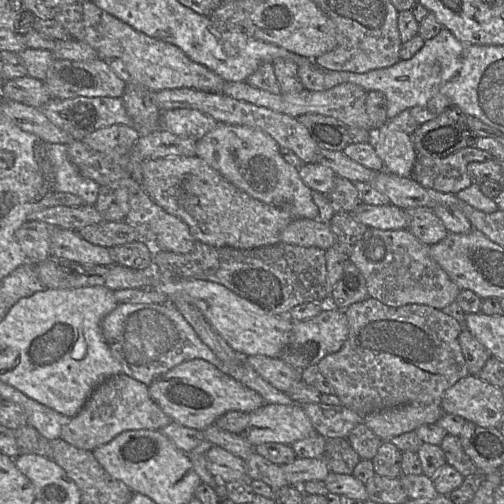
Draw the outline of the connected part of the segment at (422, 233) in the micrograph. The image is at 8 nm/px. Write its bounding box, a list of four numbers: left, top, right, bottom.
[404,206,448,245]

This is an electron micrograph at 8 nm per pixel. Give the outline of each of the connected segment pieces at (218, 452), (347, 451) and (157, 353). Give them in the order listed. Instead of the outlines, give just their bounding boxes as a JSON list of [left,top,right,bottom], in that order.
[[205,446,247,482],[324,438,361,475],[101,302,294,405]]

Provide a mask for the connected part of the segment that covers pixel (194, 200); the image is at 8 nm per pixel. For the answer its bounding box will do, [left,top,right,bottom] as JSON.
[141,155,294,249]

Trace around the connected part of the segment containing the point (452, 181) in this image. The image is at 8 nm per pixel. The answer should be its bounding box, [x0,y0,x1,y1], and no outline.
[410,145,493,194]

